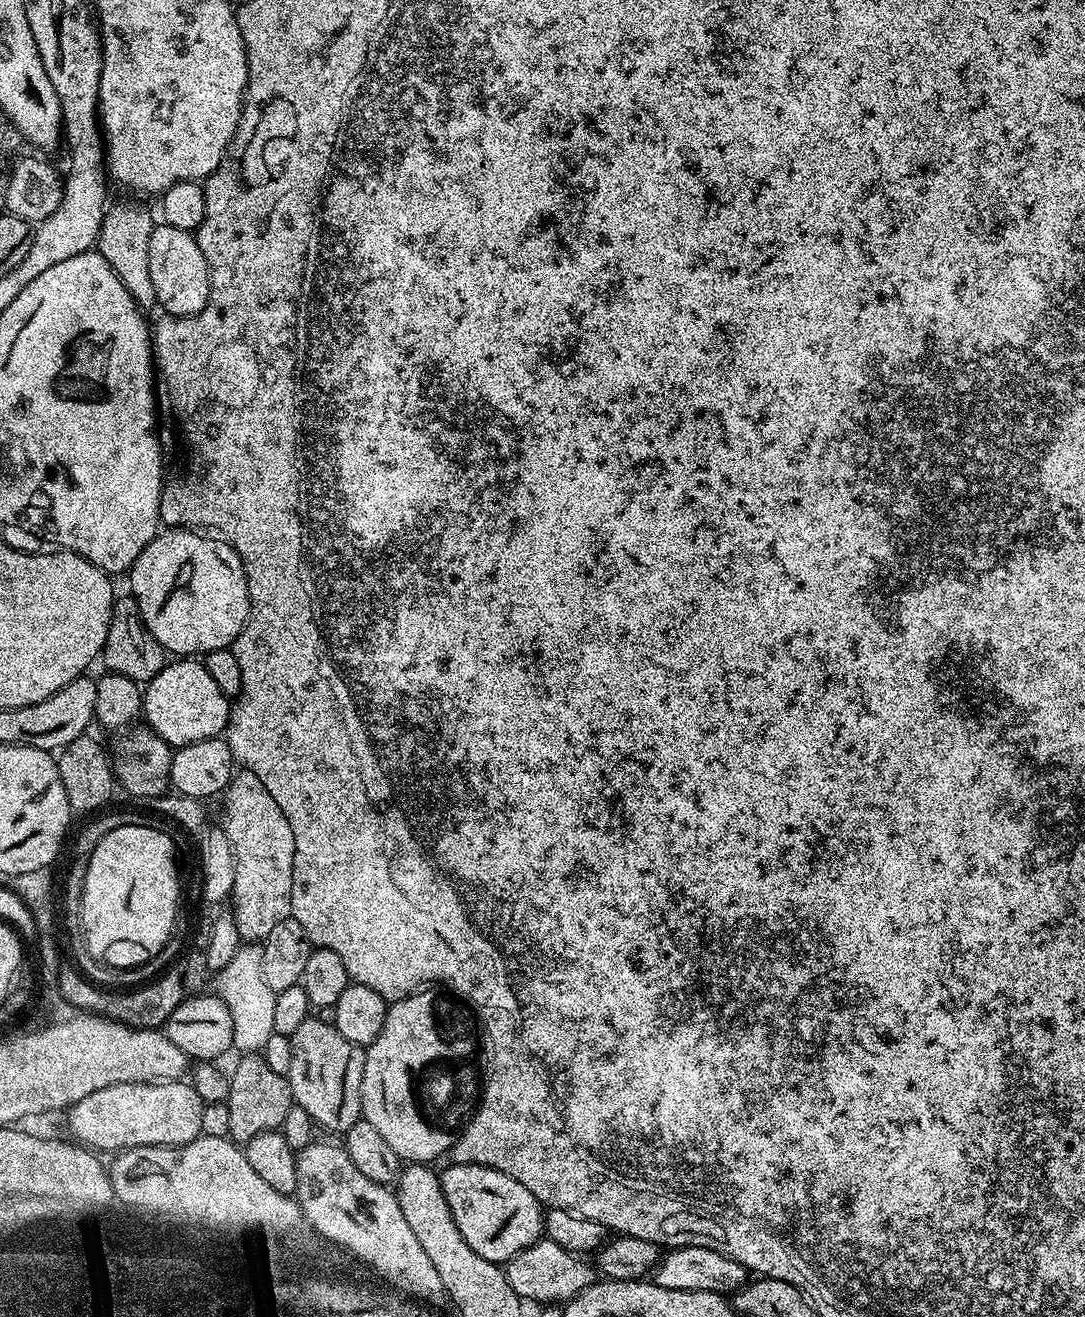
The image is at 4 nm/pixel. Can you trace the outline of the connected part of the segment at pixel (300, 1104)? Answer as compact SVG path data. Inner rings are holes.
M315 1014L309 1015L308 1019L294 1030L291 1036L294 1058L290 1062L290 1070L287 1074L290 1090L295 1107L306 1110L310 1114L313 1125L325 1128L328 1132L343 1134L354 1126L362 1118L360 1107L362 1106L362 1074L364 1073L364 1054L365 1049L358 1044L346 1042L342 1034L334 1025L327 1025L320 1022Z

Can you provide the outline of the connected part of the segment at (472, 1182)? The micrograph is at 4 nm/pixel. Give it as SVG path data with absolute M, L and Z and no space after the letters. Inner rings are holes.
M449 1163L445 1172L439 1173L442 1194L446 1198L446 1206L450 1206L450 1214L454 1218L454 1226L466 1238L466 1246L474 1250L482 1258L504 1266L508 1261L526 1250L531 1244L544 1236L544 1214L540 1200L522 1186L522 1182L514 1182L510 1174L502 1174L502 1170L487 1168L481 1164L454 1164Z

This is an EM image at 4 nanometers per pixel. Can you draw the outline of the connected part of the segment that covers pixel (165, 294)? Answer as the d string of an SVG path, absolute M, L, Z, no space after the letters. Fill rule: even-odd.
M163 222L157 223L150 234L150 279L154 281L154 294L159 307L170 316L193 316L206 306L210 294L210 274L206 258L198 246L195 235L178 230Z

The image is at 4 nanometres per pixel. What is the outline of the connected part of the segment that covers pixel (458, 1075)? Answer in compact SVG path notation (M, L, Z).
M467 1051L457 1056L436 1056L436 1060L424 1060L416 1072L412 1072L412 1080L408 1080L408 1096L412 1096L412 1112L420 1116L420 1124L428 1128L428 1132L440 1132L440 1136L448 1136L453 1144L472 1121L472 1113L476 1111L477 1100L482 1091L478 1083L478 1068L472 1065L471 1055Z

